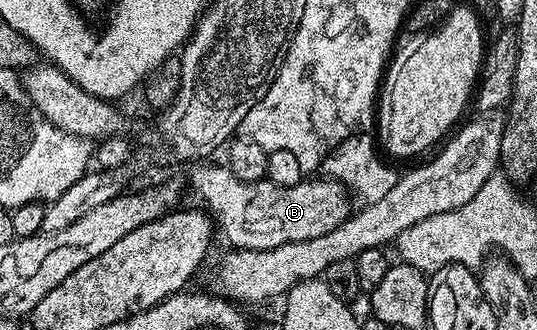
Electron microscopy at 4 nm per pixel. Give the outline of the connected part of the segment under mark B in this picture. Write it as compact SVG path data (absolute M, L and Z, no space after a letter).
M200 163L196 170L192 173L192 189L200 196L199 204L206 207L210 214L215 228L224 232L224 237L229 242L227 243L234 249L269 249L270 247L282 247L282 243L296 243L305 241L306 239L318 239L318 235L326 235L330 231L334 231L334 227L338 227L350 216L350 208L348 209L348 197L350 198L349 190L340 181L331 179L323 179L324 181L312 181L316 179L305 179L298 182L294 187L278 187L273 181L261 179L259 181L243 181L238 179L238 175L234 175L229 171L227 164L208 165L212 163Z

